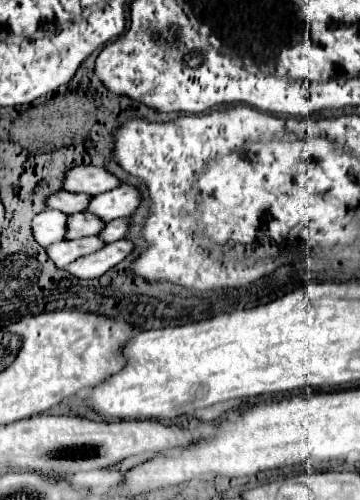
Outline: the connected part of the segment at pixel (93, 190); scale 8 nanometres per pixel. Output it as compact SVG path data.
M81 165L81 167L69 169L63 189L71 191L71 193L87 193L93 197L93 195L105 193L105 191L111 191L119 185L121 185L121 181L107 169L93 167L93 165Z

